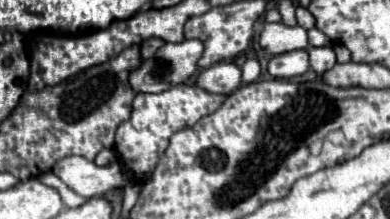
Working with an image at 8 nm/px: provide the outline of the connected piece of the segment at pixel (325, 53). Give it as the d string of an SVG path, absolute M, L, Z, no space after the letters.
M311 47L309 59L311 59L311 67L315 73L323 73L337 63L335 51L331 47Z

